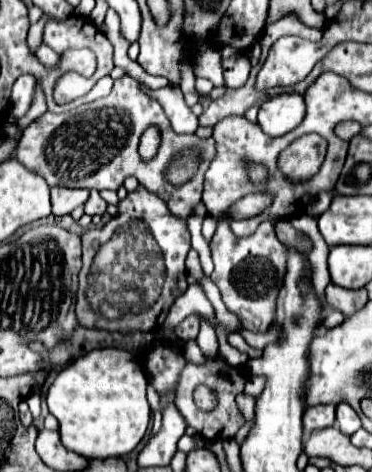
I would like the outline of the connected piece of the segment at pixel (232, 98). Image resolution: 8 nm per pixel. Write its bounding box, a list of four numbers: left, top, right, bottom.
[199,63,273,126]

